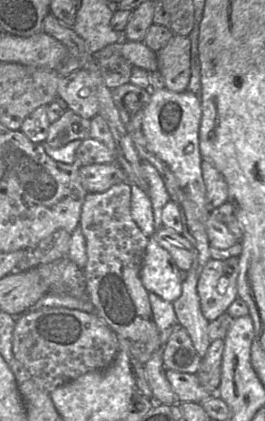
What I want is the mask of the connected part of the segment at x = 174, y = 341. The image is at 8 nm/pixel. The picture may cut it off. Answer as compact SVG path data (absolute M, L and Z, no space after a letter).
M175 327L162 348L162 359L167 370L195 374L198 372L202 357L195 349L188 332Z

